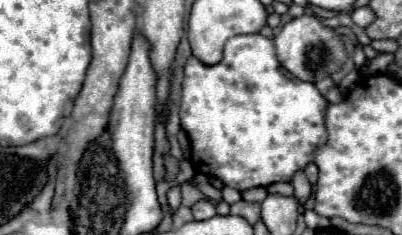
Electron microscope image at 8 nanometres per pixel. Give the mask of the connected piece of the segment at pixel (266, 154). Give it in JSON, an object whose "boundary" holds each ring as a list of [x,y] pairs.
{"boundary":[[[242,34],[226,42],[224,58],[214,64],[202,64],[194,54],[186,60],[182,80],[180,122],[190,140],[190,162],[196,172],[216,176],[234,190],[268,186],[272,182],[288,182],[294,172],[312,162],[312,152],[324,144],[326,128],[326,98],[310,82],[300,82],[288,74],[276,60],[274,42],[262,34]]]}

